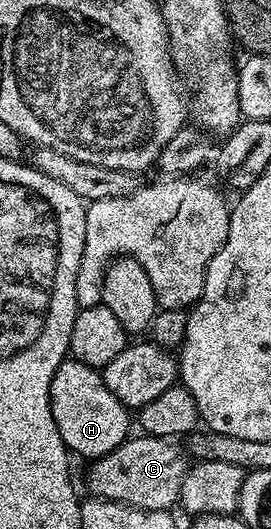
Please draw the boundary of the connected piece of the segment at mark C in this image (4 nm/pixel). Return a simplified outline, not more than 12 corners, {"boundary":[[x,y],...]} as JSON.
{"boundary":[[137,434],[92,461],[89,488],[148,512],[181,498],[187,456]]}

